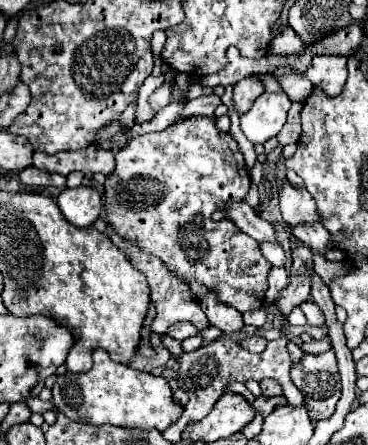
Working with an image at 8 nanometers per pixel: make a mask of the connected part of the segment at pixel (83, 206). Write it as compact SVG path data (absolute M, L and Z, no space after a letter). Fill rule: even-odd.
M65 187L57 197L57 205L75 227L91 227L101 213L101 195L95 187Z

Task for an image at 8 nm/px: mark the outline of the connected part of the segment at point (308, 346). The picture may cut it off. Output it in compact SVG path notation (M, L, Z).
M325 335L325 337L323 337L323 339L319 339L319 341L303 343L303 345L301 345L301 349L303 349L305 353L323 353L323 351L331 349L331 337L329 337L329 335Z

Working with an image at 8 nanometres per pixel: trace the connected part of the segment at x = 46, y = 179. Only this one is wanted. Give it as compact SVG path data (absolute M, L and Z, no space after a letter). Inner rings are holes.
M27 167L21 171L21 183L29 187L47 187L51 185L51 175L45 171L39 171L35 167Z

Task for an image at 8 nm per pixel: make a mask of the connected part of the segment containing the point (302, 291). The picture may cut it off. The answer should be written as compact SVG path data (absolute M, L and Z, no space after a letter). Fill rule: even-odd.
M291 241L291 271L289 271L289 285L279 293L277 307L281 309L283 317L289 315L289 311L295 305L301 305L309 299L311 293L311 271L313 271L313 251L301 243Z

